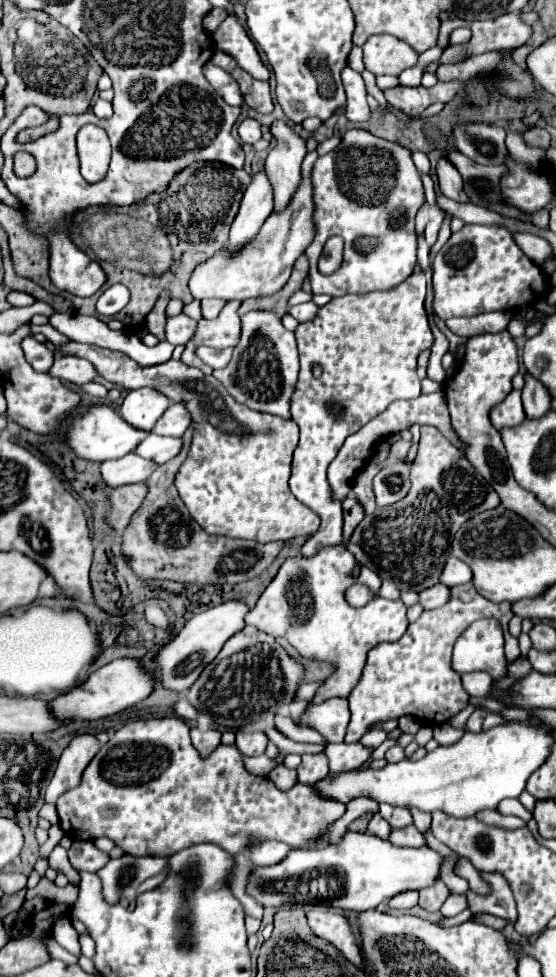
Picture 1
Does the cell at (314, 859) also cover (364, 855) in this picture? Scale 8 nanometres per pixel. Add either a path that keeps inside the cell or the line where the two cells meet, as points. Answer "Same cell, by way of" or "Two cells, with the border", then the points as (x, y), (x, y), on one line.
Same cell, by way of (339, 858)

